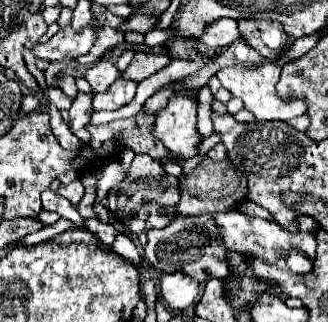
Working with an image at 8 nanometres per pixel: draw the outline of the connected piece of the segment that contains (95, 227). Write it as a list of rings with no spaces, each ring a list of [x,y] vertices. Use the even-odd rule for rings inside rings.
[[[93,217],[87,221],[87,229],[91,229],[93,233],[97,233],[103,239],[103,243],[107,243],[107,245],[113,245],[115,239],[117,239],[117,235],[119,235],[119,231],[111,223],[109,225],[103,225],[103,223],[99,223]]]

